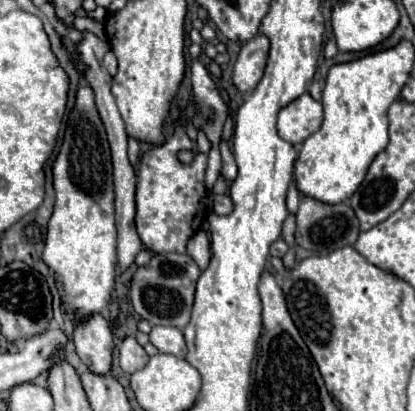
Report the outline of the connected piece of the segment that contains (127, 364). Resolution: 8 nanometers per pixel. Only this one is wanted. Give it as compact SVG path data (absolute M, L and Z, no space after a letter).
M129 336L119 346L119 362L125 374L133 374L149 362L149 356L143 350L143 346L133 336Z

